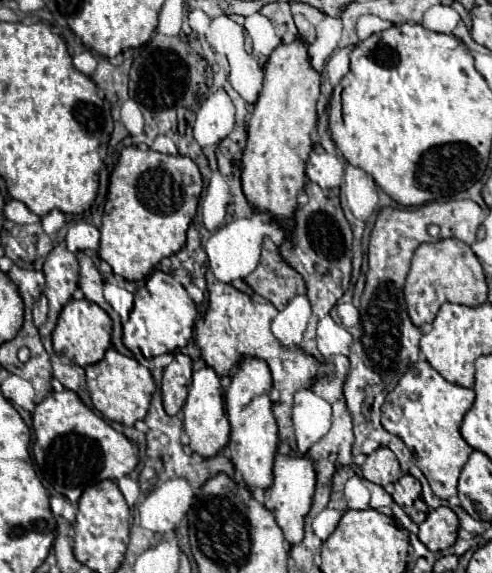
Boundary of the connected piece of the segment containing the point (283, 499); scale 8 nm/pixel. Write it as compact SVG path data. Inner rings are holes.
M290 451L288 455L276 453L274 461L274 481L272 485L264 491L264 505L274 513L278 527L284 533L284 539L290 545L298 545L304 537L304 519L310 511L312 505L312 493L316 487L316 471L314 471L314 461L308 455Z

